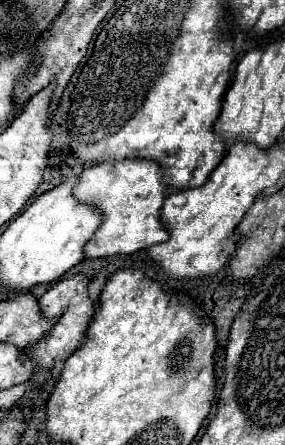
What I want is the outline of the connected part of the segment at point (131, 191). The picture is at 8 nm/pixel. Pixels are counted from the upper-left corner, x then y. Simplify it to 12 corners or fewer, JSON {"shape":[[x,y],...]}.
{"shape":[[150,160],[86,168],[72,194],[102,214],[84,258],[168,240]]}

